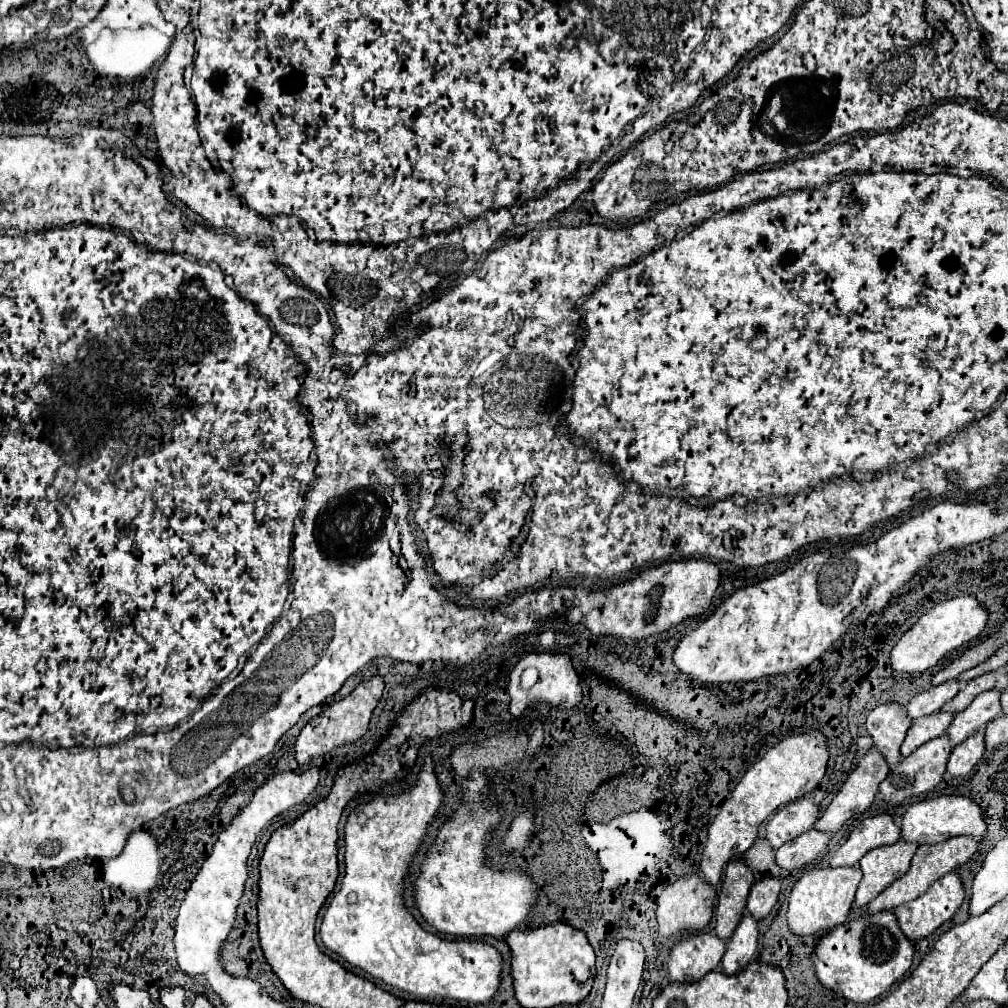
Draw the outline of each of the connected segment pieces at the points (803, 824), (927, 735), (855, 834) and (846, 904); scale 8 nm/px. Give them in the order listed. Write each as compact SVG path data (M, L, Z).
M799 798L779 808L767 822L767 840L777 850L787 840L793 840L813 828L819 806L811 798Z
M933 712L925 718L917 718L911 728L909 728L909 734L901 746L901 756L907 758L915 748L919 748L921 744L937 738L937 736L943 736L949 728L953 720L953 714L951 712Z
M877 814L877 816L863 818L853 828L845 844L835 852L835 856L831 858L831 866L855 866L869 850L877 846L893 844L899 838L901 838L899 826L889 814Z
M829 866L829 868L819 868L819 870L803 874L795 882L789 896L789 910L787 910L789 930L797 936L807 936L817 930L829 932L831 928L845 924L859 880L861 880L859 868L831 868Z

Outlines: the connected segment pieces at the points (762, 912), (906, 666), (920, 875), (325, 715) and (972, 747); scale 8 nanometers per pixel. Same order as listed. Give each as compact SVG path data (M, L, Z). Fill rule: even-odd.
M777 878L757 880L751 886L751 892L747 898L747 912L757 920L765 918L777 904L777 896L779 896L779 880Z
M955 596L949 600L941 600L935 608L929 608L895 644L891 650L891 668L897 672L923 672L933 668L947 652L967 644L987 624L987 610L973 596Z
M953 836L949 840L943 840L941 844L923 844L917 848L913 860L911 860L911 868L907 870L905 876L901 876L899 880L895 880L889 888L885 888L885 892L881 892L877 898L871 900L869 904L869 912L881 912L881 910L893 910L899 904L905 904L909 900L919 898L935 880L939 880L941 876L945 876L947 872L963 866L977 850L979 840L971 838L971 836Z
M373 676L365 682L361 682L349 696L345 696L343 700L327 706L319 716L315 716L299 734L297 742L295 742L295 760L299 766L307 766L311 758L315 756L323 756L327 752L331 752L333 748L341 746L341 744L349 744L359 740L369 726L369 718L373 708L377 706L379 698L383 692L383 678Z
M983 730L977 732L977 736L969 736L969 740L961 742L953 748L951 758L947 762L947 774L949 776L965 776L983 756L985 742L983 742Z

